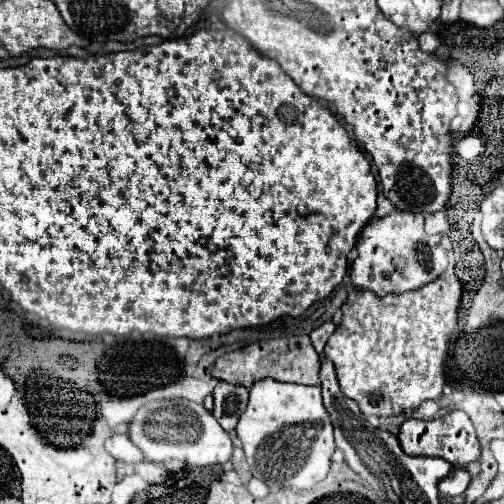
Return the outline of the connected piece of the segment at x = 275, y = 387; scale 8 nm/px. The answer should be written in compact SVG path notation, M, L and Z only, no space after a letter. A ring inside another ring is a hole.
M264 378L252 384L248 406L236 424L236 434L242 440L252 476L266 482L268 486L280 488L306 490L318 484L320 478L324 480L328 474L330 454L336 450L332 424L322 404L320 386L288 384L272 378ZM308 454L320 456L312 458L308 466Z

